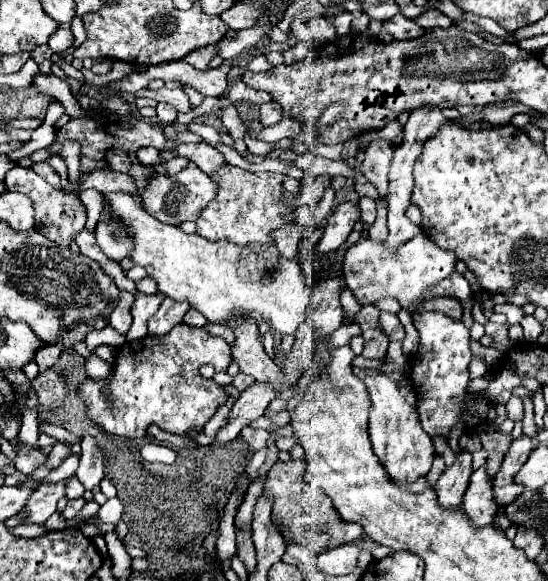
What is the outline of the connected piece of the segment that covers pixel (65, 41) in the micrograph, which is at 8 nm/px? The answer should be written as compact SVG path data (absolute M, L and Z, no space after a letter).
M61 24L59 28L57 28L57 32L49 38L49 48L53 50L53 52L63 52L63 50L67 50L71 44L73 44L73 40L75 40L75 36L73 36L73 32L71 32L71 24Z

